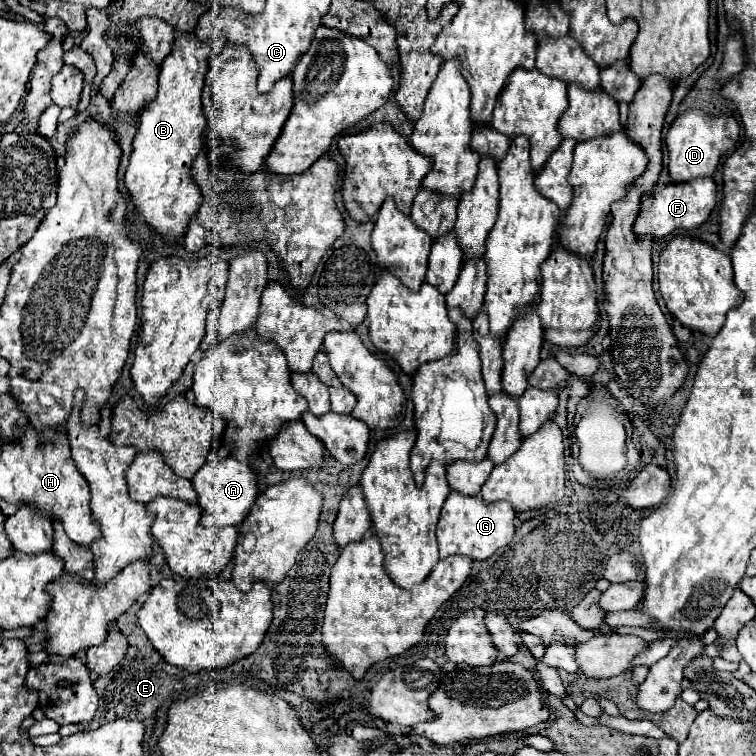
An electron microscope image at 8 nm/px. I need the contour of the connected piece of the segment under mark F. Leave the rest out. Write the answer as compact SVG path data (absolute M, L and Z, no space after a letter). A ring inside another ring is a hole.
M696 179L690 183L668 183L660 193L654 193L652 197L644 197L640 217L634 223L636 237L650 235L654 239L666 237L674 233L676 229L698 229L712 213L716 205L716 183L714 179Z

